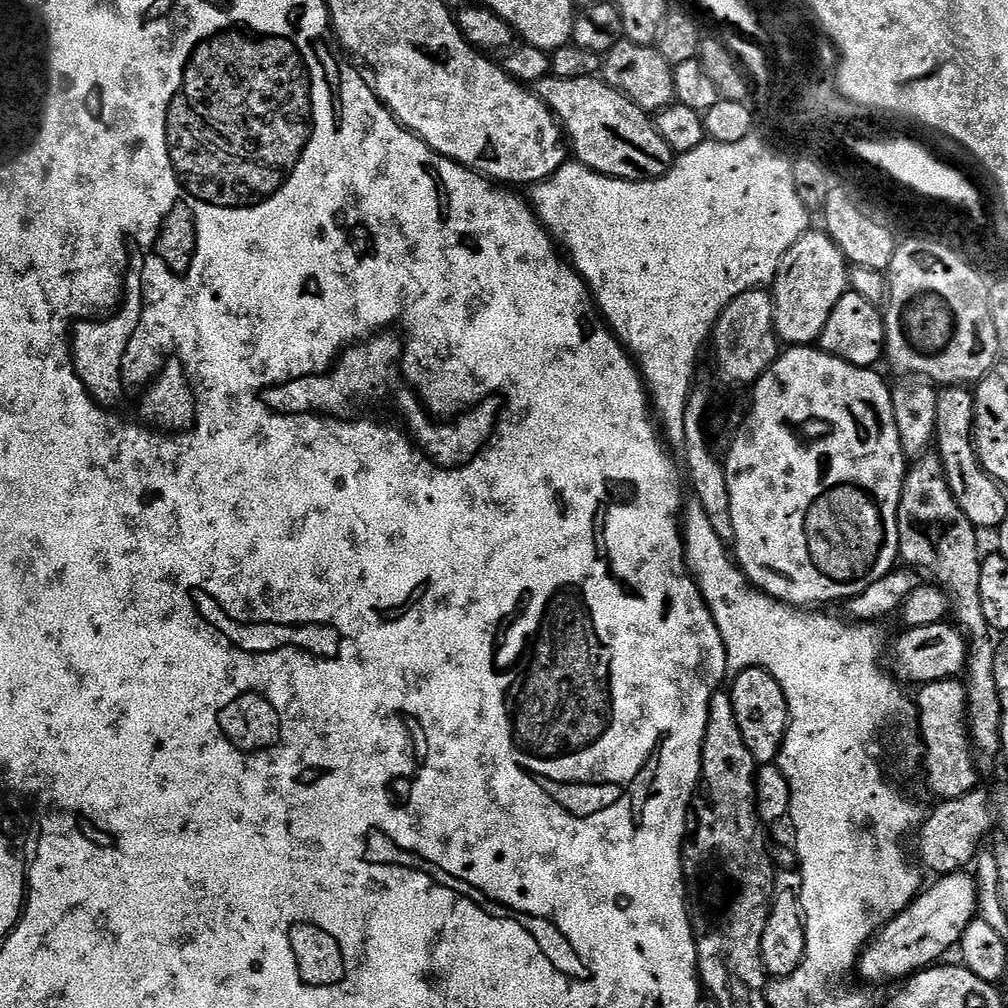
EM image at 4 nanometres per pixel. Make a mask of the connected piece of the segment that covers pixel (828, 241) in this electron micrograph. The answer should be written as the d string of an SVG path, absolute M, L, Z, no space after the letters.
M819 231L805 232L796 247L780 259L776 279L770 285L776 335L788 346L815 345L826 326L826 318L830 318L830 310L838 306L838 298L850 291L848 259L827 231Z

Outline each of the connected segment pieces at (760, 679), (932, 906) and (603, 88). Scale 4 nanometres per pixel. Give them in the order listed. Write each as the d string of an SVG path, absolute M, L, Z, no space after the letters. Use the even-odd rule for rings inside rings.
M746 668L733 677L729 691L735 717L738 718L739 730L757 765L773 765L780 755L784 744L785 731L788 728L788 703L785 692L777 680L764 668Z
M961 870L933 880L936 881L929 888L927 885L905 912L898 913L868 941L858 957L858 973L862 979L872 984L903 981L943 961L947 957L944 955L959 945L966 928L978 916L980 890L975 875Z
M550 74L535 85L534 91L542 102L546 102L546 106L559 120L561 129L570 141L570 148L575 159L590 170L619 180L651 180L664 176L672 169L673 150L666 144L666 138L662 138L662 134L656 128L655 119L637 106L633 100L626 98L626 94L611 88L600 76L558 78Z

